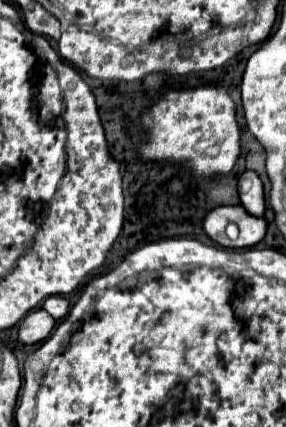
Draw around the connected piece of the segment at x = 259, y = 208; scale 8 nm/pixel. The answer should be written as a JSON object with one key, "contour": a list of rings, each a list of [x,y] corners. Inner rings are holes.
{"contour":[[[246,170],[238,180],[238,192],[240,192],[240,204],[252,214],[252,216],[264,216],[266,198],[264,198],[264,182],[254,170]]]}

